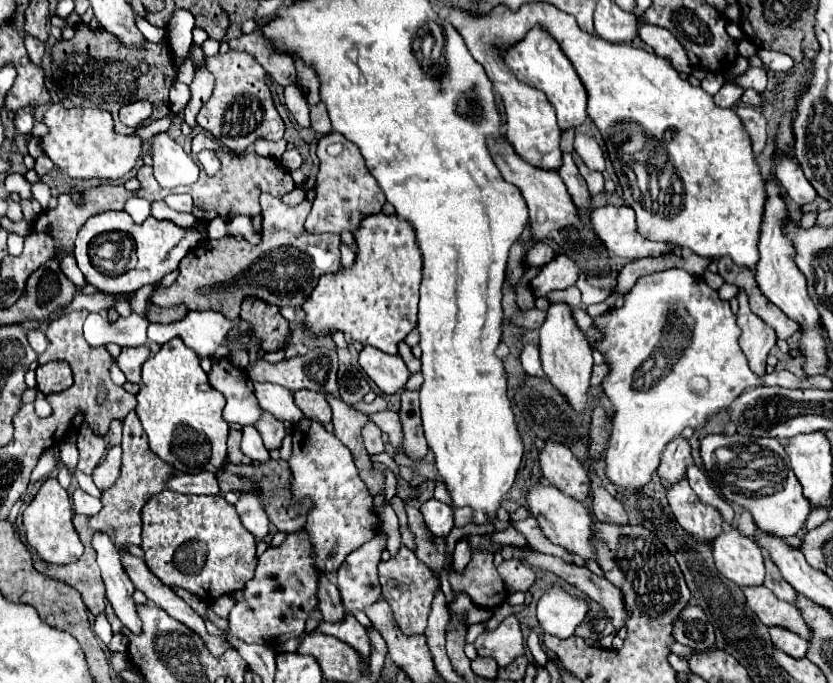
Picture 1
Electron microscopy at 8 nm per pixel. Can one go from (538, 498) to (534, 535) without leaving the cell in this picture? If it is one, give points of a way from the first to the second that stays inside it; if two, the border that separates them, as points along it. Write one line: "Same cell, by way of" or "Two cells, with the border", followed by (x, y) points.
Two cells, with the border (531, 516), (538, 519), (542, 531), (544, 531), (546, 537), (552, 543), (561, 545), (568, 550)

